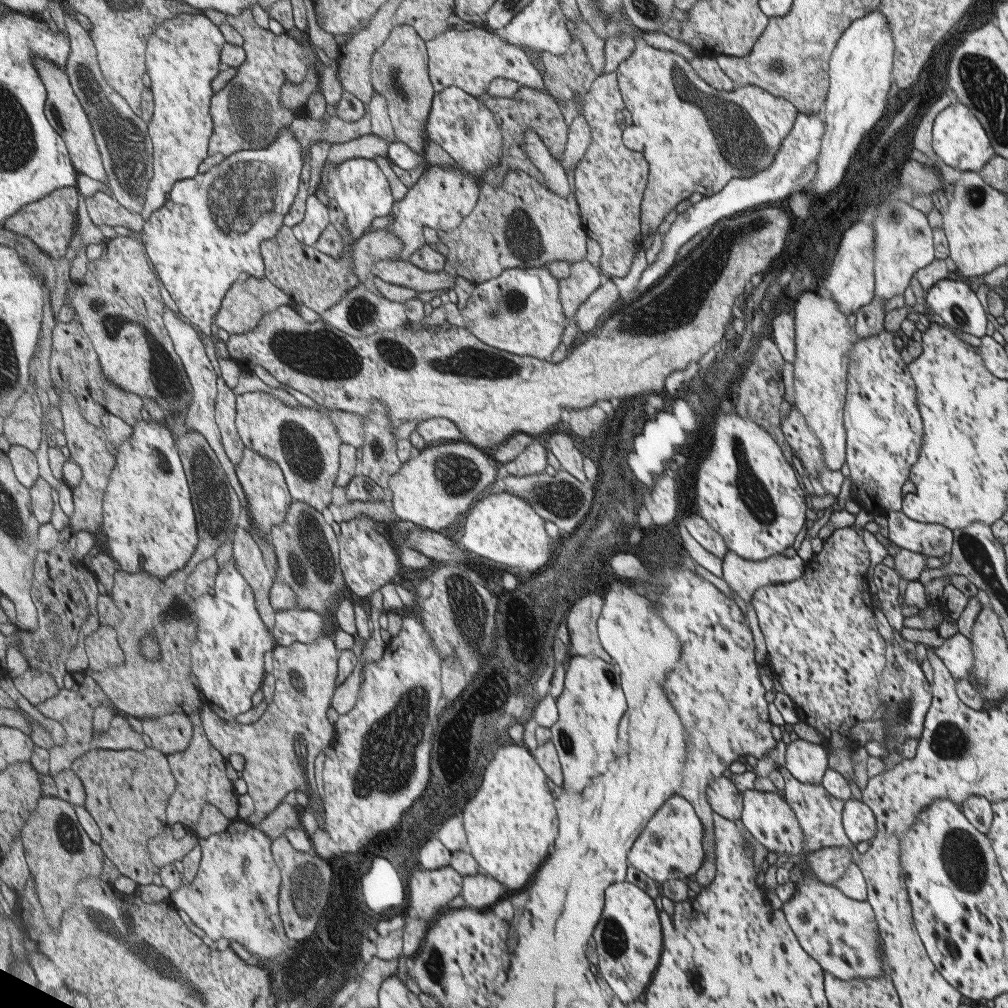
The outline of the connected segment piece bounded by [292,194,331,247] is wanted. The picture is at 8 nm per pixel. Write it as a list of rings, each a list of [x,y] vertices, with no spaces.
[[[313,194],[307,201],[305,218],[292,229],[301,242],[315,247],[324,231],[330,226],[329,222],[331,222],[331,214],[326,204]]]

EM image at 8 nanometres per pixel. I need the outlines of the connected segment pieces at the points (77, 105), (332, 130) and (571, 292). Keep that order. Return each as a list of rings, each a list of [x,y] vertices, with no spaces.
[[[37,58],[35,67],[38,68],[39,74],[42,75],[44,85],[47,86],[51,110],[55,109],[56,113],[59,114],[59,122],[62,123],[64,131],[63,138],[69,146],[76,169],[81,174],[104,183],[109,188],[109,178],[107,178],[107,172],[105,172],[105,166],[103,166],[102,151],[94,136],[94,127],[90,115],[85,114],[85,107],[82,105],[78,94],[74,91],[68,72],[61,70],[57,64],[53,64],[53,62],[45,60],[45,58]]]
[[[369,110],[361,120],[353,123],[334,115],[330,115],[328,121],[302,115],[293,119],[289,130],[299,139],[305,154],[315,142],[345,143],[373,133],[371,119]]]
[[[585,259],[569,262],[569,276],[559,278],[560,302],[569,320],[577,308],[600,285],[603,278]]]

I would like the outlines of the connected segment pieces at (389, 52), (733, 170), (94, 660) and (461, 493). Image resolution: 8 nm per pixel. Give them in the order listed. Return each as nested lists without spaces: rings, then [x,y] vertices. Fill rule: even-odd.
[[[409,24],[396,25],[389,37],[371,59],[372,81],[377,93],[389,101],[391,122],[396,139],[406,142],[416,153],[428,150],[425,140],[427,122],[432,111],[436,90],[429,71],[426,39]]]
[[[635,37],[632,54],[623,60],[617,66],[617,69],[615,69],[619,90],[621,90],[621,96],[623,96],[623,102],[625,102],[625,108],[627,108],[631,115],[632,125],[630,126],[639,126],[639,130],[641,130],[641,136],[639,138],[643,142],[643,150],[641,153],[649,163],[648,184],[642,194],[640,213],[640,233],[643,236],[653,236],[653,232],[663,222],[663,218],[667,216],[667,213],[670,210],[679,208],[682,202],[685,202],[686,198],[691,196],[693,192],[695,192],[695,202],[697,202],[701,197],[711,196],[722,190],[722,186],[730,179],[752,176],[766,171],[768,166],[774,164],[775,157],[778,154],[778,148],[783,139],[793,129],[794,121],[797,120],[797,114],[799,113],[792,103],[787,102],[783,98],[775,98],[767,91],[753,84],[735,86],[730,92],[727,92],[727,90],[715,90],[715,88],[711,88],[702,78],[697,76],[697,73],[691,69],[689,63],[681,55],[651,47],[641,37]]]
[[[101,624],[99,630],[86,638],[86,644],[90,668],[97,672],[126,663],[126,654],[117,641],[117,632],[111,626]]]
[[[451,441],[426,445],[404,463],[401,471],[388,483],[394,513],[399,520],[414,522],[419,527],[437,532],[453,527],[457,516],[470,513],[471,503],[475,505],[483,490],[495,480],[495,468],[497,464],[473,444]]]

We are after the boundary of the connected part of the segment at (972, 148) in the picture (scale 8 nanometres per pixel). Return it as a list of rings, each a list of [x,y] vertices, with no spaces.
[[[961,104],[947,106],[935,116],[931,127],[930,144],[941,162],[951,166],[956,173],[963,170],[978,172],[995,156],[981,123],[969,112],[969,108]]]

